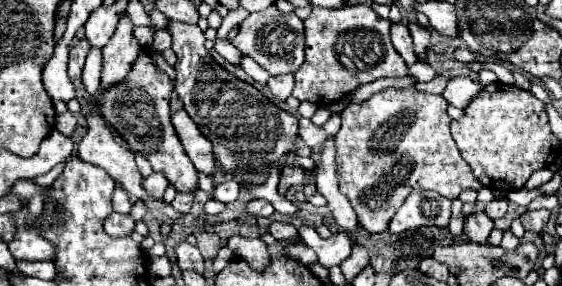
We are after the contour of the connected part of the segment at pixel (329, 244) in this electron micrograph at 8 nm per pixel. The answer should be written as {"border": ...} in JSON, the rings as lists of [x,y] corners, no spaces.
{"border":[[[301,225],[299,235],[305,241],[305,245],[311,247],[319,255],[319,263],[327,269],[331,265],[339,265],[343,259],[347,259],[351,255],[353,247],[357,245],[355,237],[345,231],[337,231],[329,239],[321,239],[313,227]]]}

